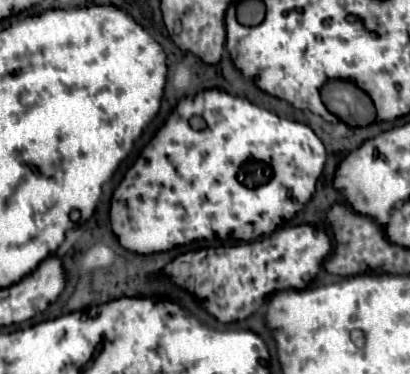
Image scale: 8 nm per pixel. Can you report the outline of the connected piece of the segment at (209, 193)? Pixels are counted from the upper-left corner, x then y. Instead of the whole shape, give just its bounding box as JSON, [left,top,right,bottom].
[111,88,325,254]

